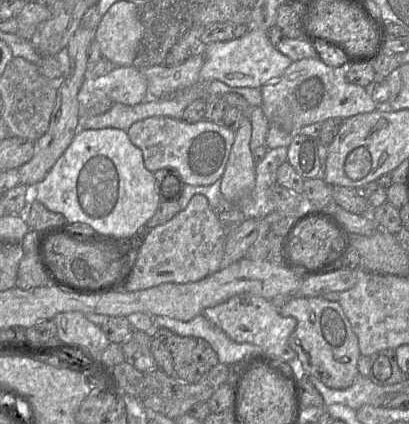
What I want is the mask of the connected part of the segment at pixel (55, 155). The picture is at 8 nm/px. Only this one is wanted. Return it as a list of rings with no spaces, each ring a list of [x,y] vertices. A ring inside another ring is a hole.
[[[80,26],[70,39],[67,51],[69,54],[67,73],[59,81],[56,103],[47,131],[35,141],[34,155],[30,161],[18,168],[20,184],[36,185],[43,180],[57,160],[73,141],[80,130],[80,107],[78,93],[84,81],[88,62],[88,50],[95,38],[95,30]]]

